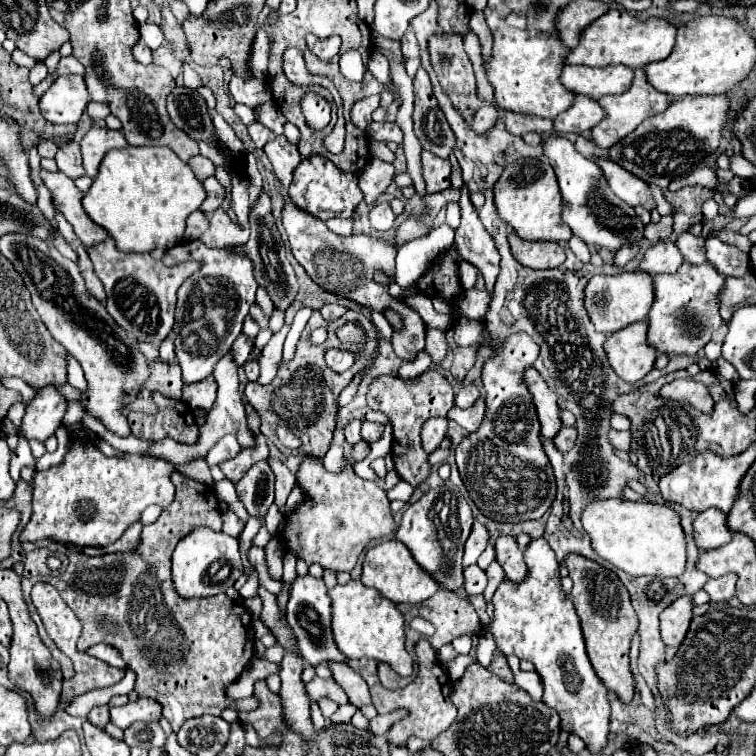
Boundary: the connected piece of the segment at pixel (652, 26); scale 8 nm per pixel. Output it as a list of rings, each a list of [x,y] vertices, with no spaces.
[[[611,7],[605,15],[595,19],[585,33],[581,35],[581,43],[567,55],[565,63],[575,65],[589,65],[589,67],[607,67],[607,65],[627,65],[627,67],[645,67],[653,61],[661,61],[669,57],[669,53],[675,47],[675,35],[677,27],[663,17],[649,17],[641,21],[633,13]]]

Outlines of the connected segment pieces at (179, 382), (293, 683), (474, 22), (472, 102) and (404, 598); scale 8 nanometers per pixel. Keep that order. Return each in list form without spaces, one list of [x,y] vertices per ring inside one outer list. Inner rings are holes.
[[[161,361],[151,363],[151,375],[145,383],[147,389],[153,387],[153,391],[159,391],[165,397],[181,399],[181,389],[183,389],[183,379],[181,379],[181,369],[179,365],[163,365]]]
[[[285,651],[285,657],[281,661],[281,671],[279,671],[281,675],[279,695],[285,707],[285,721],[297,733],[303,733],[309,739],[315,735],[315,727],[311,723],[309,697],[301,681],[301,673],[303,673],[303,659],[295,653]]]
[[[482,11],[472,12],[470,16],[469,26],[479,38],[482,47],[483,65],[485,67],[492,53],[493,37],[485,22]]]
[[[437,33],[429,39],[429,53],[431,53],[431,65],[437,73],[437,79],[443,87],[445,95],[451,99],[453,107],[459,111],[459,115],[465,119],[465,123],[477,135],[487,135],[495,127],[495,123],[499,119],[499,111],[497,111],[497,107],[493,107],[493,103],[483,103],[477,99],[477,83],[473,77],[471,61],[469,61],[467,53],[463,51],[463,37]]]
[[[397,539],[377,543],[367,551],[361,581],[367,587],[375,587],[377,591],[381,591],[381,595],[385,595],[393,603],[421,603],[429,599],[429,595],[435,595],[439,589],[443,589],[443,585],[437,579],[433,579],[433,575],[419,567],[419,563],[413,559],[407,547]]]

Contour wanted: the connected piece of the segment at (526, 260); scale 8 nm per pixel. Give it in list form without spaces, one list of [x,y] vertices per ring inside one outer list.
[[[509,231],[509,245],[513,257],[531,269],[553,269],[565,261],[565,251],[559,243],[521,239],[515,231]]]

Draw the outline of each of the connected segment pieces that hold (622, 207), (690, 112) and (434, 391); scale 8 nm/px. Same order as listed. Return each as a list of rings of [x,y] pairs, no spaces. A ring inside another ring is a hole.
[[[543,137],[543,151],[547,161],[557,173],[557,181],[563,195],[563,221],[571,227],[573,235],[577,235],[581,241],[585,241],[589,247],[595,249],[609,249],[619,251],[623,243],[635,243],[643,239],[645,225],[635,215],[633,207],[625,201],[617,199],[609,191],[609,185],[605,183],[601,169],[587,157],[583,157],[569,139],[565,137]]]
[[[727,93],[673,97],[667,111],[645,119],[631,135],[611,147],[609,157],[629,173],[641,177],[647,183],[655,183],[661,191],[665,191],[671,181],[679,179],[719,149],[729,109],[731,99]]]
[[[425,371],[415,379],[401,379],[401,377],[377,377],[367,393],[367,405],[373,411],[381,411],[389,417],[393,425],[393,447],[391,455],[395,461],[395,469],[403,481],[417,487],[429,477],[429,461],[427,453],[421,447],[421,427],[431,417],[447,417],[453,403],[453,389],[449,381],[439,371]]]

